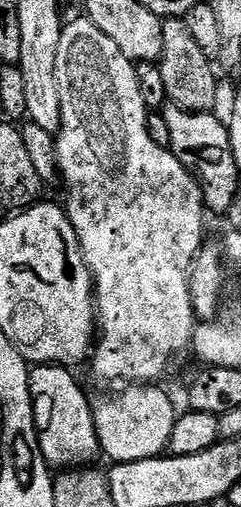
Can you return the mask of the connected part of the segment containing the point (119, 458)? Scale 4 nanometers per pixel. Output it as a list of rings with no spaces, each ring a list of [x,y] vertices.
[[[135,383],[112,401],[103,401],[94,410],[96,433],[102,456],[115,463],[140,461],[160,456],[170,446],[177,410],[163,387],[151,383]]]

